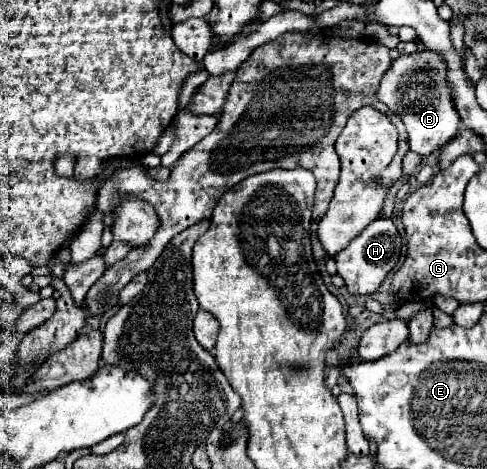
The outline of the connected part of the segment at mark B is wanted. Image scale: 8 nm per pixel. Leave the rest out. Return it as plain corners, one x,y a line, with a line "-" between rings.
429,48
401,54
393,60
381,78
375,98
403,120
409,134
409,148
419,156
441,150
461,128
461,116
453,102
453,86
447,82
447,62

